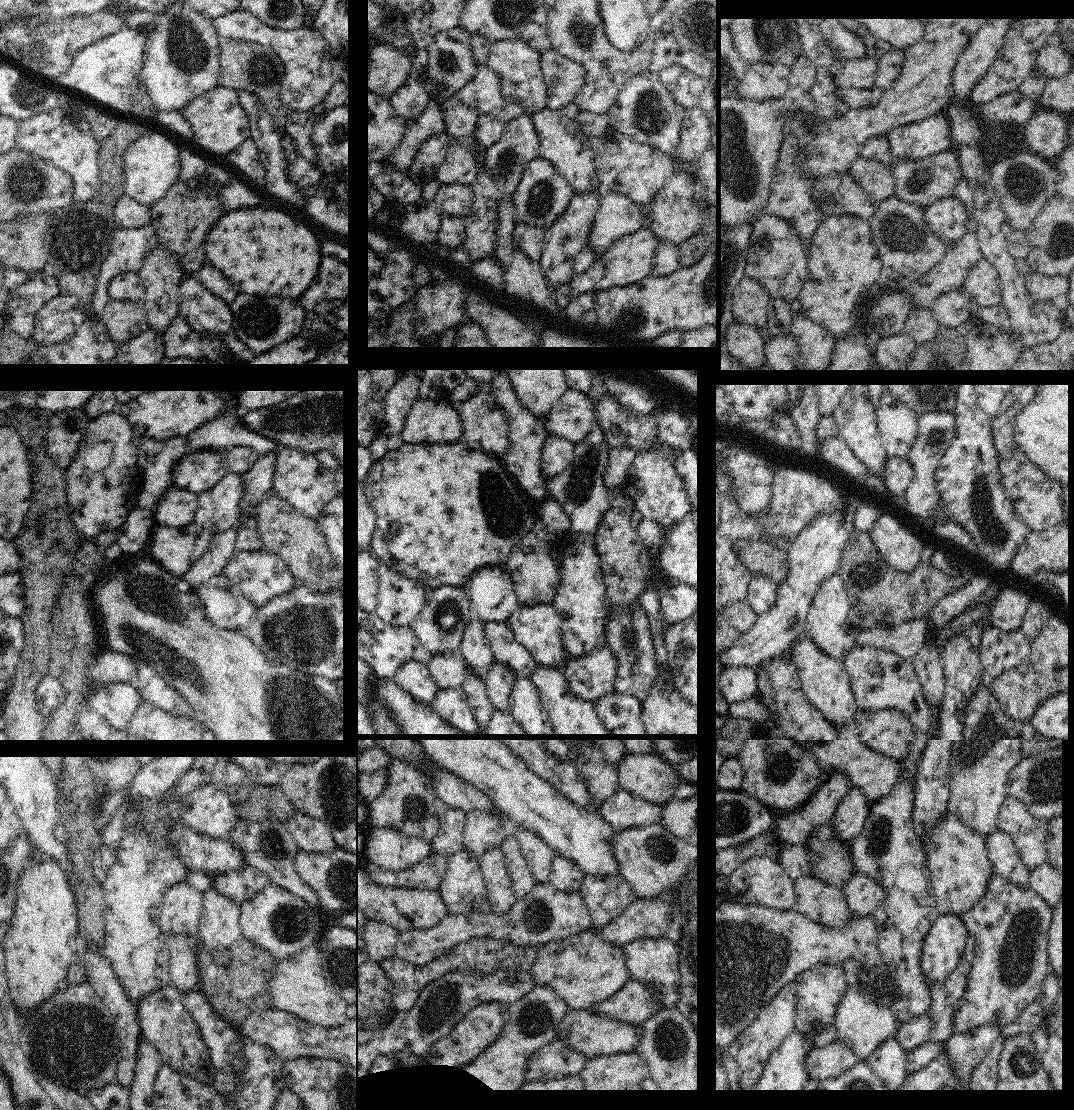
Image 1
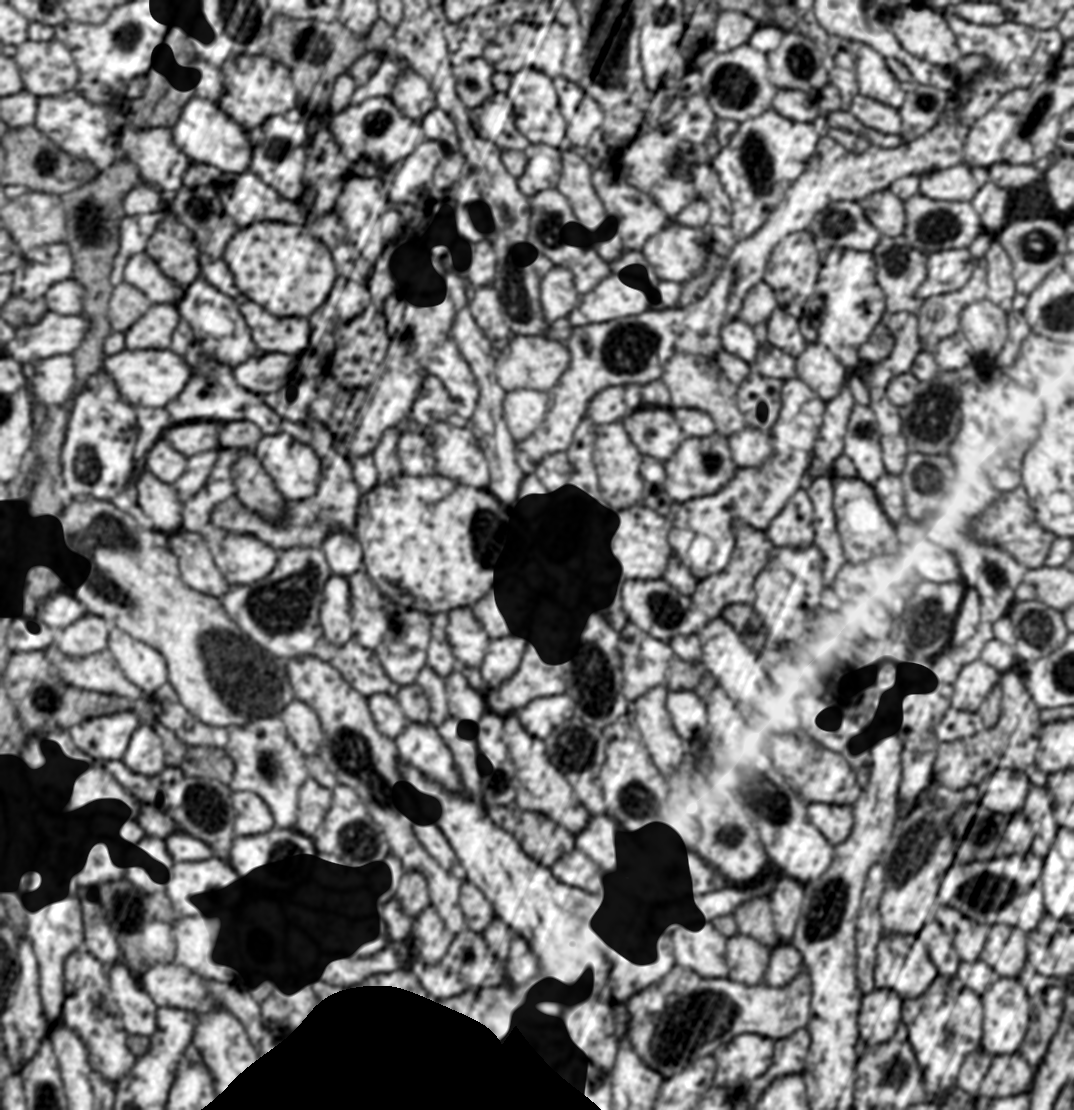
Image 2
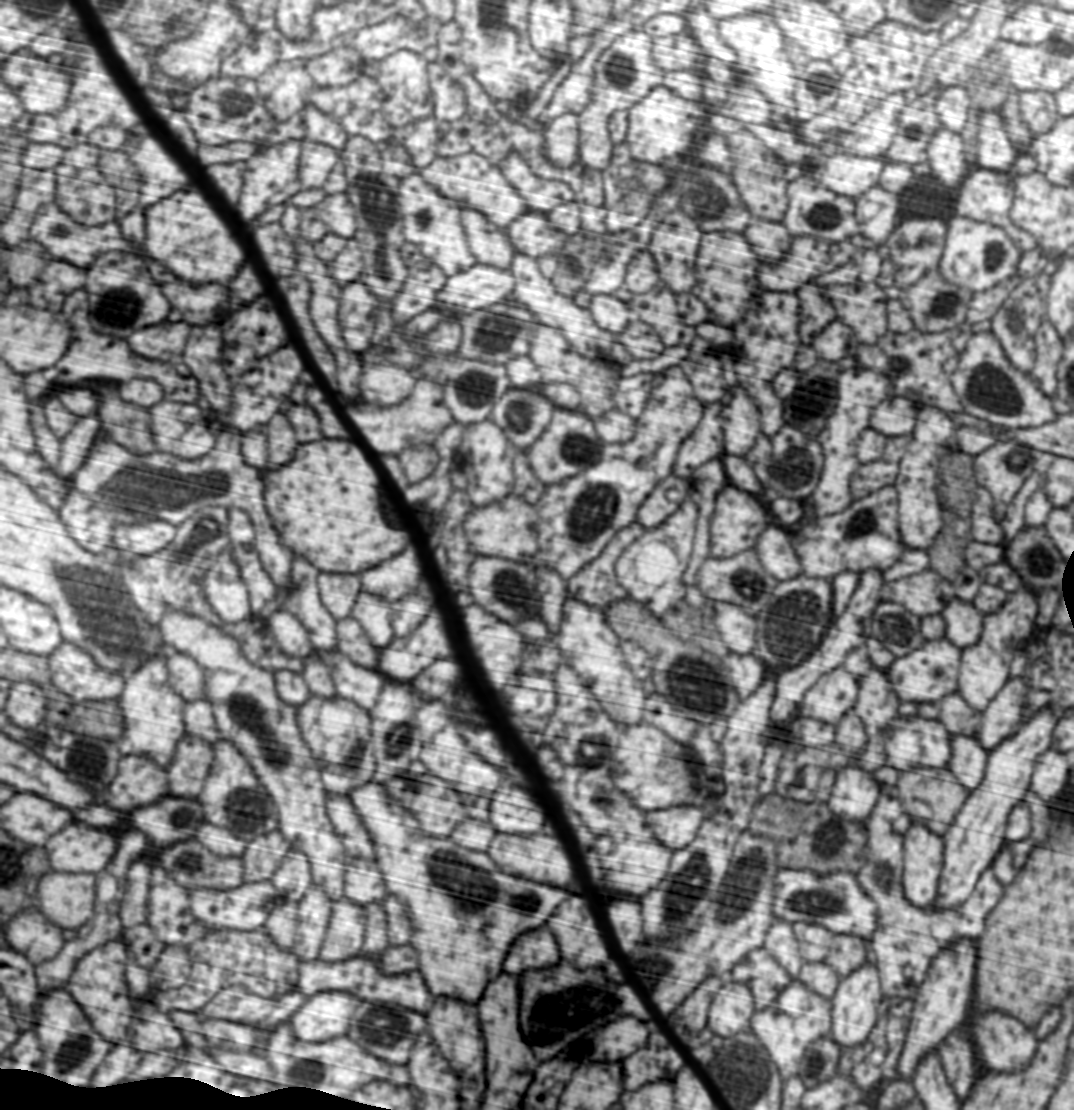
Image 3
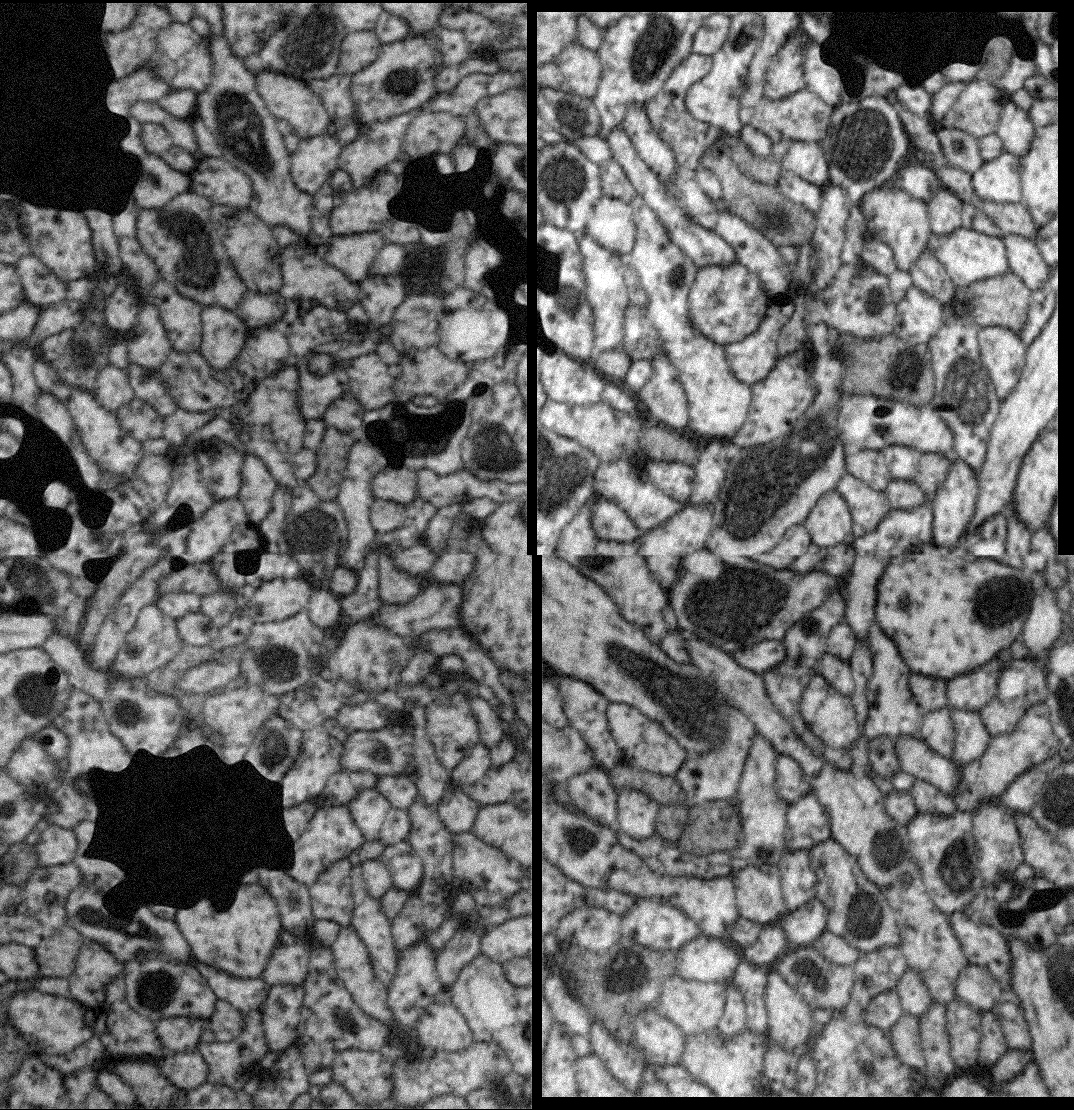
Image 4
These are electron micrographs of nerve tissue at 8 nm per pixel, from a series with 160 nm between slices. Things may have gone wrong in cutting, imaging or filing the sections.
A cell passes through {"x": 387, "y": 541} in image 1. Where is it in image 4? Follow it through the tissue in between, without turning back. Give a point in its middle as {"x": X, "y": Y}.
{"x": 950, "y": 609}

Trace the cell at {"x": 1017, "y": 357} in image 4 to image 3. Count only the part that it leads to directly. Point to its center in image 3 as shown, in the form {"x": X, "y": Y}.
{"x": 923, "y": 849}

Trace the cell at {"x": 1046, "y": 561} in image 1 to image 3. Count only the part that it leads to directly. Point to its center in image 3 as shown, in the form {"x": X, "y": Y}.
{"x": 924, "y": 594}

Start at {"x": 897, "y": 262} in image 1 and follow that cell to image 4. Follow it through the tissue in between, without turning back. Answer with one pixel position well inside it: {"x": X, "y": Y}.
{"x": 257, "y": 310}

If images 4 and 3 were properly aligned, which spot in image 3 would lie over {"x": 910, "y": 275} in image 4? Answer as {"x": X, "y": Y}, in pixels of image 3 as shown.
{"x": 845, "y": 751}

